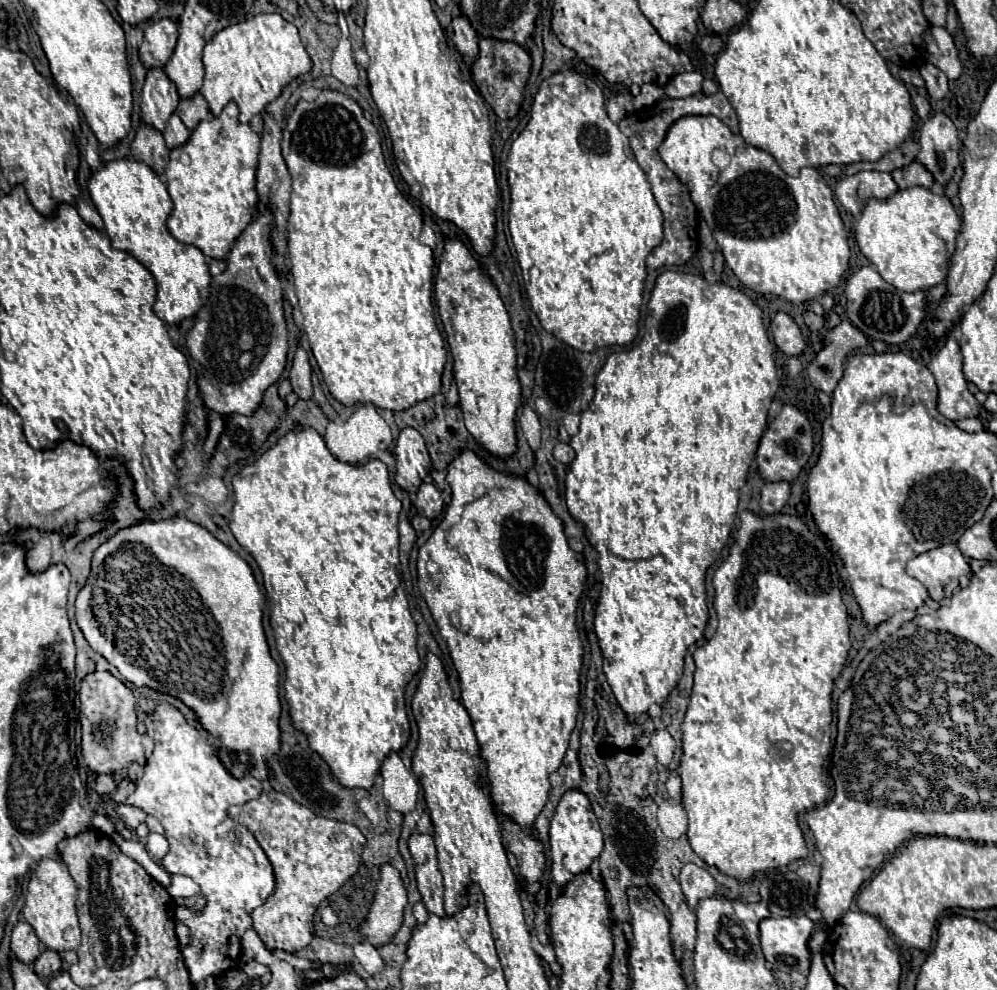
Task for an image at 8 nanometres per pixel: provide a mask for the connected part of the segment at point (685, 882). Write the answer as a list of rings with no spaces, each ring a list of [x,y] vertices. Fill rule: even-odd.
[[[685,864],[681,868],[681,890],[685,894],[687,904],[695,910],[701,900],[715,896],[715,880],[711,874],[695,864]]]

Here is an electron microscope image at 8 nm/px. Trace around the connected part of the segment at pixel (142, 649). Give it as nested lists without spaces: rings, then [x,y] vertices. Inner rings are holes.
[[[173,516],[119,530],[95,550],[91,574],[75,602],[75,618],[89,646],[113,664],[125,680],[135,686],[151,686],[191,706],[203,728],[211,736],[221,738],[225,748],[219,750],[219,756],[229,764],[227,756],[231,752],[237,754],[239,764],[229,764],[233,776],[251,772],[257,780],[267,780],[271,774],[267,760],[279,752],[277,722],[281,704],[279,688],[275,686],[277,664],[269,654],[261,626],[263,604],[265,598],[253,572],[237,552],[221,544],[199,524]],[[105,564],[113,564],[121,572],[101,572]],[[131,578],[141,578],[141,594]]]

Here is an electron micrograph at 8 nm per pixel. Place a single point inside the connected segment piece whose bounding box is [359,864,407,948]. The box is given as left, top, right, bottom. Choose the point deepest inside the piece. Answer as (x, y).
(385, 917)

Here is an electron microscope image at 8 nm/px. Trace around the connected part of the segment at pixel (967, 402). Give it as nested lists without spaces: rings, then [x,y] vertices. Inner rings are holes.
[[[947,338],[947,351],[941,351],[929,363],[929,370],[939,386],[937,408],[949,420],[974,418],[979,415],[979,403],[967,390],[967,380],[961,372],[961,352],[955,338]]]

